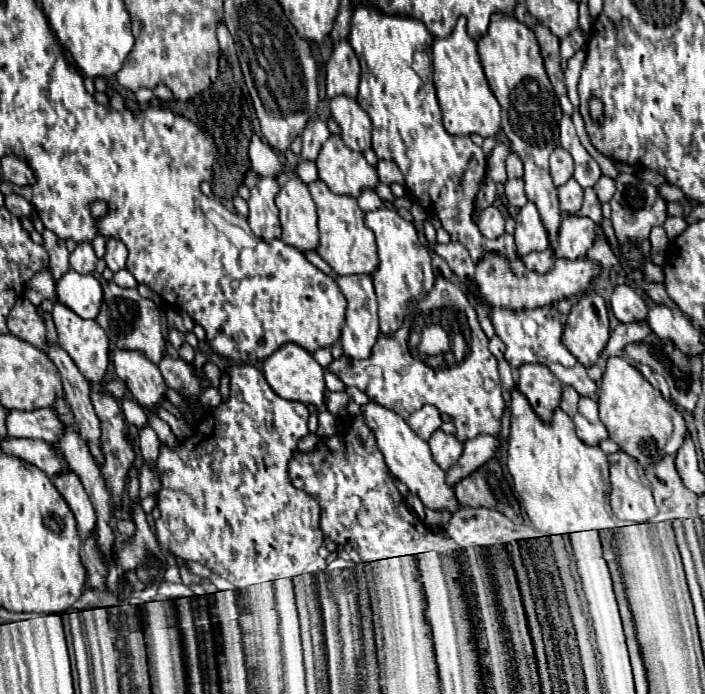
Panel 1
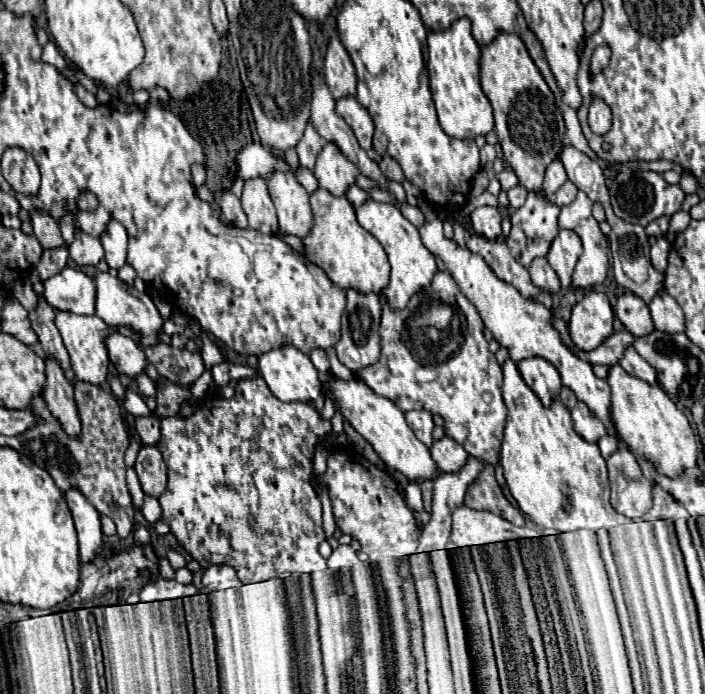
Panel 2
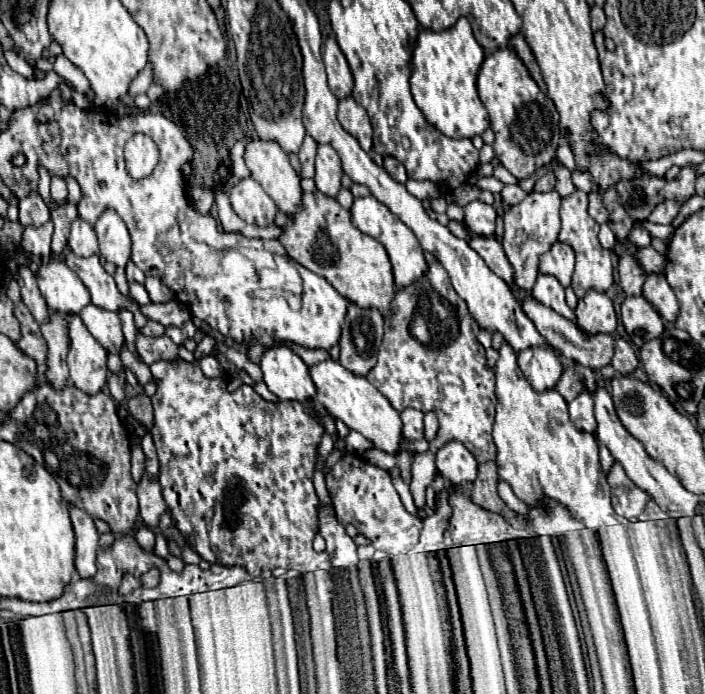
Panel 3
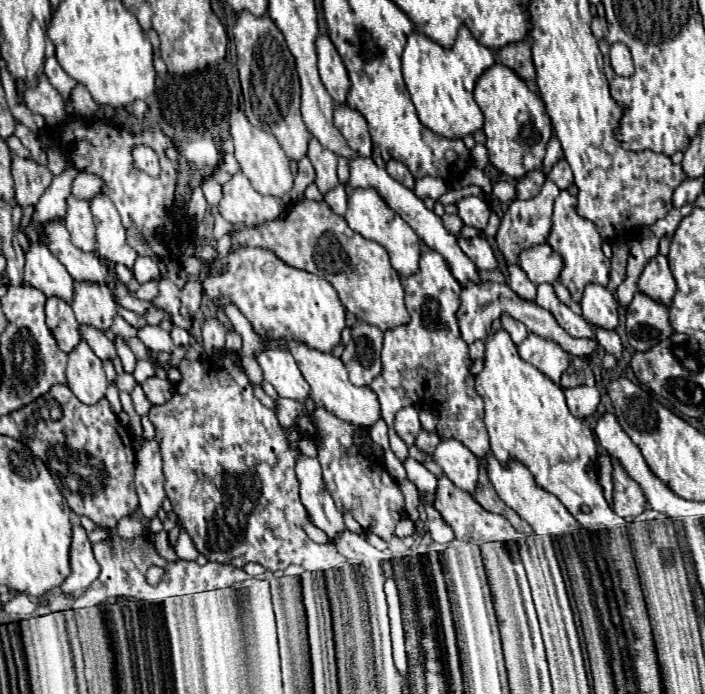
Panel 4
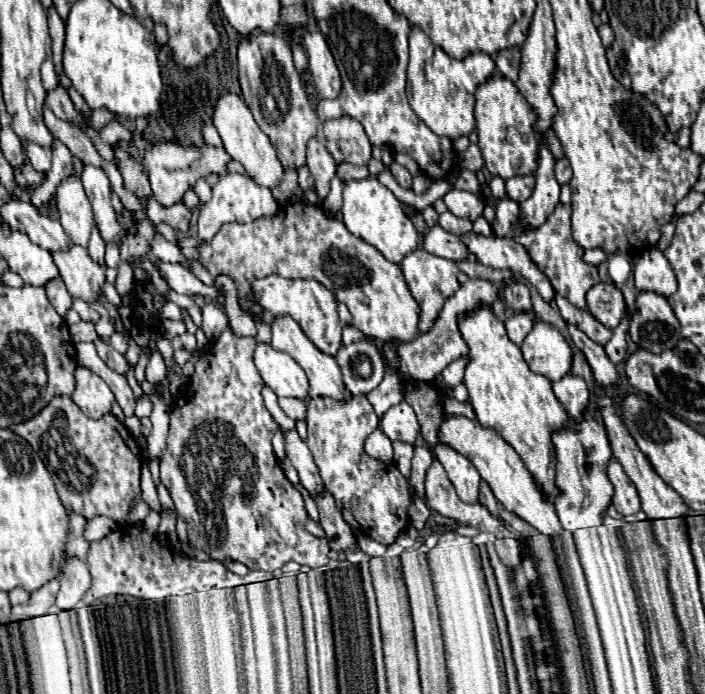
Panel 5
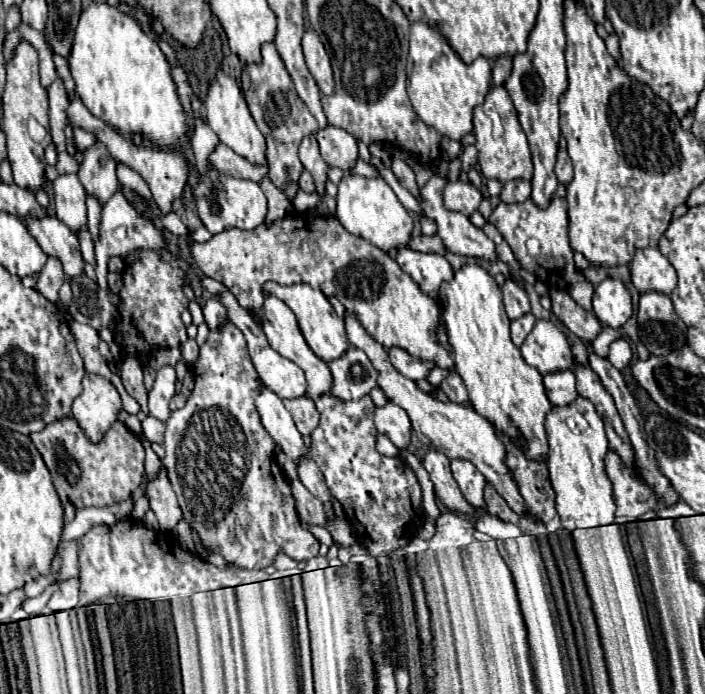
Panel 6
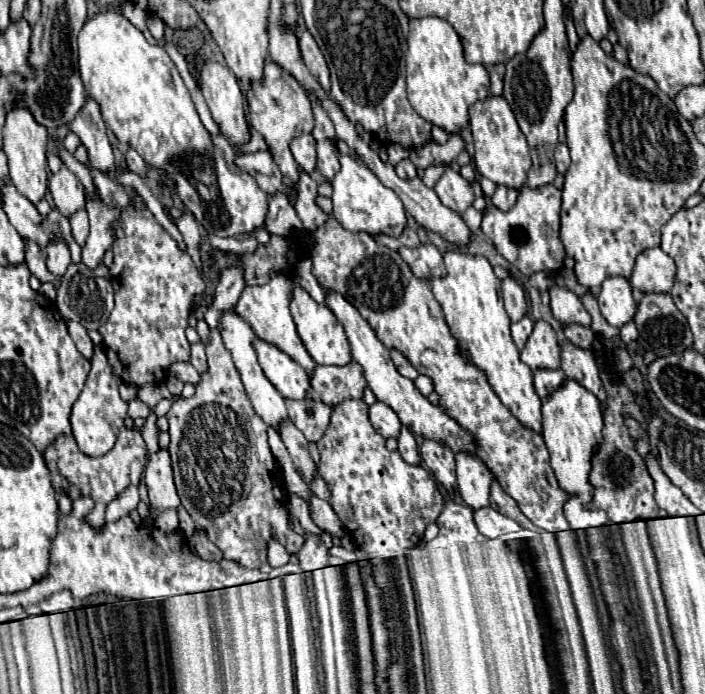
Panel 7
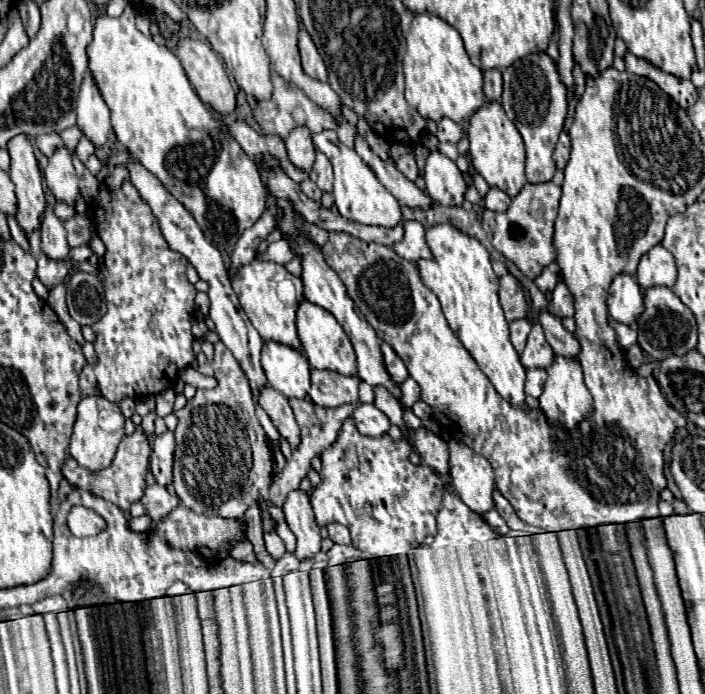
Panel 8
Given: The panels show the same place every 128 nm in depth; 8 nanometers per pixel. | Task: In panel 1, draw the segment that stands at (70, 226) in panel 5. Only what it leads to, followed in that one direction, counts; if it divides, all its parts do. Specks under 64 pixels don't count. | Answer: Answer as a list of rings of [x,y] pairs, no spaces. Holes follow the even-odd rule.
[[[90,242],[88,244],[78,244],[76,250],[70,254],[70,266],[78,274],[92,274],[94,268],[96,268],[96,262],[98,262],[98,258],[96,258]]]

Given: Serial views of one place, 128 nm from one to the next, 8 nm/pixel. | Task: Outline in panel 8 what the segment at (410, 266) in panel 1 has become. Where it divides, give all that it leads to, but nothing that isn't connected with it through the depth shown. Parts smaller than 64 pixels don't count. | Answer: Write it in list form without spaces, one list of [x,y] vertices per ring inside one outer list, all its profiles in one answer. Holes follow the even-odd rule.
[[[322,130],[318,134],[312,134],[314,146],[328,156],[328,160],[334,166],[334,202],[338,206],[338,212],[352,222],[370,224],[370,226],[384,226],[394,228],[402,222],[402,212],[398,200],[376,180],[376,174],[360,160],[360,156],[344,146],[334,130]]]

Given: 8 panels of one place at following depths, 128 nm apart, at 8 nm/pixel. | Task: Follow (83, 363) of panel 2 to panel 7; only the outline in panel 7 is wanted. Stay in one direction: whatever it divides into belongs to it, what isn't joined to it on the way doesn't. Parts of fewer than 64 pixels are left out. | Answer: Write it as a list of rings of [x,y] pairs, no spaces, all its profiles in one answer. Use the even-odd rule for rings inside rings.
[[[96,346],[92,358],[92,370],[88,374],[82,394],[72,406],[72,416],[70,416],[72,434],[76,436],[80,450],[88,456],[102,456],[104,452],[108,452],[116,442],[116,432],[124,426],[126,410],[128,410],[128,402],[124,402],[118,394],[118,378],[114,376],[108,364],[106,352],[102,346]]]

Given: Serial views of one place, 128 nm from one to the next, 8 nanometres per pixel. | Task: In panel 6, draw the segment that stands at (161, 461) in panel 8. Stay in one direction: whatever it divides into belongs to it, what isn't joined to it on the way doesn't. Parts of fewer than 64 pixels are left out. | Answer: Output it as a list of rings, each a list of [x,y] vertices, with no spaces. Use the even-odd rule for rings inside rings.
[[[164,468],[156,476],[156,480],[146,482],[144,492],[150,500],[150,508],[154,510],[156,518],[160,522],[160,530],[170,532],[182,520],[182,510],[178,506],[176,494],[172,492],[172,486],[168,484],[168,476],[166,476]]]

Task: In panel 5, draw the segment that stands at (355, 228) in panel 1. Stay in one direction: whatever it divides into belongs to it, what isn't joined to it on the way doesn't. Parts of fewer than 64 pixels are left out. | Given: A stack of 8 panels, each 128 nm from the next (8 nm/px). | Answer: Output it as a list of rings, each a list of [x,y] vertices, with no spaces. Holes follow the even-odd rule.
[[[296,202],[296,204],[282,206],[280,212],[272,218],[258,218],[250,224],[224,224],[220,228],[220,232],[210,242],[202,242],[198,246],[198,252],[200,252],[200,264],[212,276],[218,276],[222,272],[232,276],[232,280],[236,282],[236,288],[238,288],[240,306],[250,308],[250,312],[254,312],[254,314],[260,312],[260,308],[256,304],[252,304],[252,300],[250,300],[252,276],[264,278],[272,272],[272,274],[280,274],[284,278],[320,280],[326,288],[330,288],[334,292],[338,302],[344,302],[348,306],[348,310],[354,318],[354,326],[370,338],[376,338],[382,342],[392,340],[392,338],[400,340],[400,342],[408,342],[418,336],[416,328],[418,328],[420,306],[408,292],[408,286],[406,286],[400,266],[394,262],[388,262],[374,246],[370,246],[362,238],[350,234],[342,220],[326,216],[322,212],[322,208],[318,208],[318,206]]]

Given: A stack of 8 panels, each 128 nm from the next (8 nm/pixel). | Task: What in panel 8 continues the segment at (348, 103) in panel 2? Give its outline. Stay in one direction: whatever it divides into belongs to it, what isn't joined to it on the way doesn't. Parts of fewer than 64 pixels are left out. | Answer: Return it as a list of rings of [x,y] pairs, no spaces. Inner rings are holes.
[[[316,152],[316,162],[314,162],[310,178],[318,184],[318,188],[322,192],[332,192],[332,180],[334,180],[332,164],[330,164],[330,160],[322,152]]]

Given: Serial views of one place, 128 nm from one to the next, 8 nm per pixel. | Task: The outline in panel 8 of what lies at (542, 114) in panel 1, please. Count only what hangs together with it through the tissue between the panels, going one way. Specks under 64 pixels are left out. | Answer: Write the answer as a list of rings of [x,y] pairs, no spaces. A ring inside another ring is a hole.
[[[488,102],[472,114],[468,122],[468,138],[470,138],[470,158],[472,158],[476,172],[490,186],[500,188],[508,192],[510,198],[514,198],[520,192],[520,188],[526,184],[524,142],[514,122],[506,116],[500,102]]]

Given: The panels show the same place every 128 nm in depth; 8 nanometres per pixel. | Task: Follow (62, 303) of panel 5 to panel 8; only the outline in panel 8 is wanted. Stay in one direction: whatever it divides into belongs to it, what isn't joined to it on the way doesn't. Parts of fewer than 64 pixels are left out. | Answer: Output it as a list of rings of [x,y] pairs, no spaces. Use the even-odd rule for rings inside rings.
[[[46,208],[46,218],[42,220],[42,250],[50,260],[70,262],[70,246],[66,242],[66,230],[62,220],[54,216],[52,208]]]

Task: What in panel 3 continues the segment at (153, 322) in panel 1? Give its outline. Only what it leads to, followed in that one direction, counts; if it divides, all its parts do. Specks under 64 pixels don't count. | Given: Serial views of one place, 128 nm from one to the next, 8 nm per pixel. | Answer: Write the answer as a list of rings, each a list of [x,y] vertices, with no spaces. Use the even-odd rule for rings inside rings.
[[[68,254],[66,264],[82,278],[82,282],[86,284],[92,296],[94,306],[104,308],[108,312],[116,312],[116,314],[120,310],[128,310],[134,314],[134,324],[138,328],[142,328],[148,322],[148,318],[140,312],[140,304],[132,296],[120,294],[114,278],[102,268],[98,256],[78,258],[76,254]]]

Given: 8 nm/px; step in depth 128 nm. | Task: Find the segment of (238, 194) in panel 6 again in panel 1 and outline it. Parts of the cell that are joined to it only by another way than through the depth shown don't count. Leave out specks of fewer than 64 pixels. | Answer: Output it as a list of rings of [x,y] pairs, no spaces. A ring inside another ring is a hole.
[[[260,178],[260,182],[250,190],[250,216],[248,216],[248,224],[252,228],[252,232],[262,238],[262,240],[274,240],[280,238],[282,228],[280,228],[280,220],[278,220],[278,208],[274,208],[274,198],[280,190],[280,184],[276,182],[276,178]]]

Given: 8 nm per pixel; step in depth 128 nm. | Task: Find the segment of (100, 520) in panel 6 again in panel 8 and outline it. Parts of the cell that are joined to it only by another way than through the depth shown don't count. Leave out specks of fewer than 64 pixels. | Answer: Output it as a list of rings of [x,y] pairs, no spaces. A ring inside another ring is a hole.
[[[158,484],[148,486],[144,490],[144,496],[140,498],[140,502],[146,508],[146,512],[150,514],[150,518],[156,520],[156,522],[162,520],[162,516],[170,514],[178,506],[178,498],[172,496],[172,494],[168,494],[168,490],[160,488]]]

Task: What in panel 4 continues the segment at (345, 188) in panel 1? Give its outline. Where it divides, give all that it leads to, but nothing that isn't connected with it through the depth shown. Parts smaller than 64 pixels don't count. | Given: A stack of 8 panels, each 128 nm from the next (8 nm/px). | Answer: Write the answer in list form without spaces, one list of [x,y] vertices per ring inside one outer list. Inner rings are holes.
[[[312,138],[308,146],[308,158],[316,168],[316,186],[322,194],[338,186],[338,176],[336,176],[338,156],[332,150],[324,148],[316,138]]]

